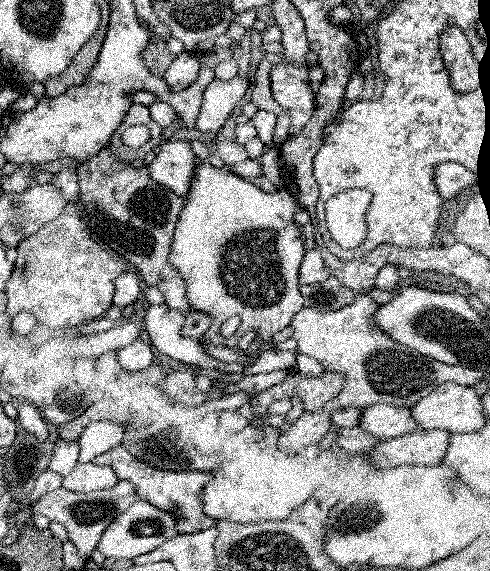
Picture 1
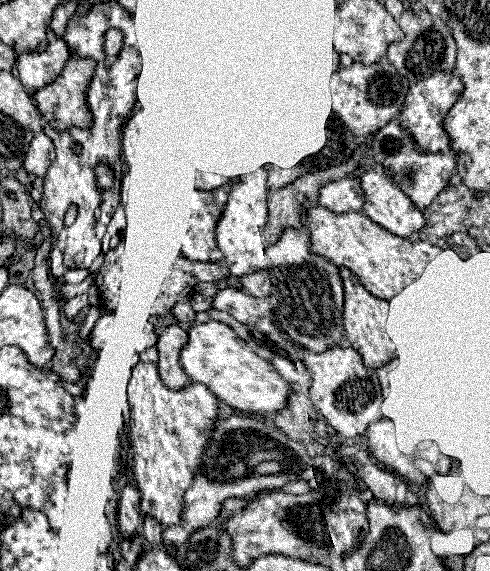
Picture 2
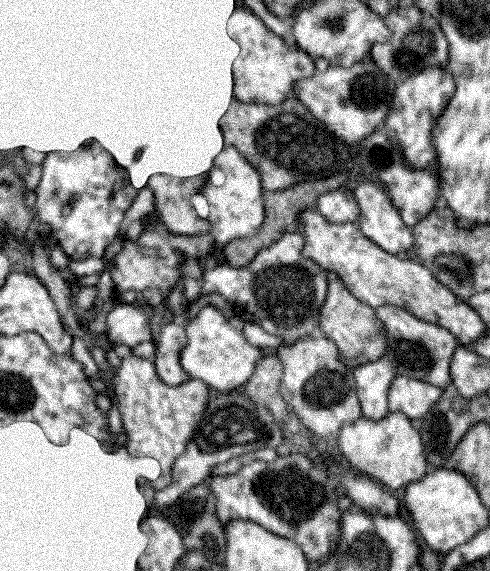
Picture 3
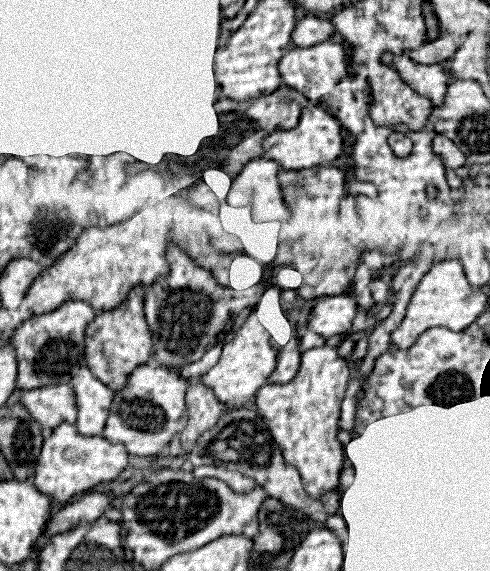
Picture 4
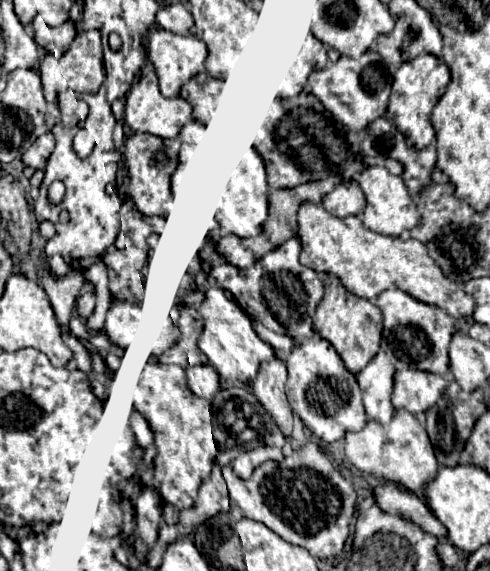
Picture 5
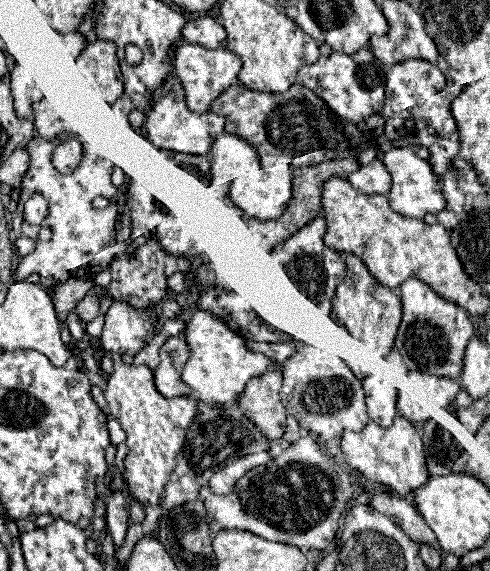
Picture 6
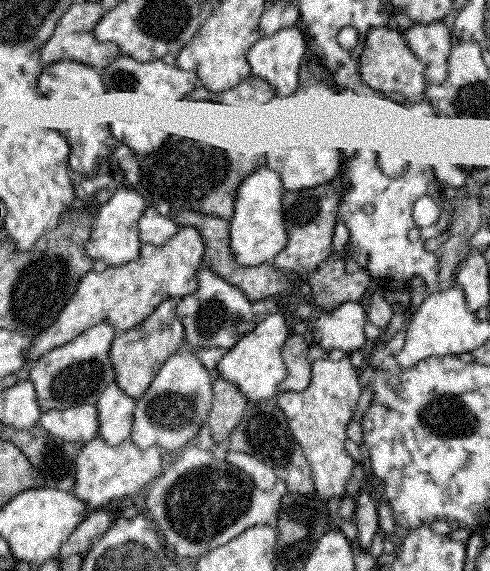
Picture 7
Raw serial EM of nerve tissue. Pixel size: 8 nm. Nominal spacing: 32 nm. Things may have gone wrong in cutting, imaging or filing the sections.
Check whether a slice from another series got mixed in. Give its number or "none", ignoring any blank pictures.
1

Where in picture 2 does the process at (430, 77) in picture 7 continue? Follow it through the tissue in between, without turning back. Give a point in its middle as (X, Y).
(37, 70)

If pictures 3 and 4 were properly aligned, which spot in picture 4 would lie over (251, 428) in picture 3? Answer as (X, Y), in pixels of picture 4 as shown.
(217, 447)

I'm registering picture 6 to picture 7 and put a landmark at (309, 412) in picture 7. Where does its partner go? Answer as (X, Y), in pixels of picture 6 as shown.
(160, 421)

